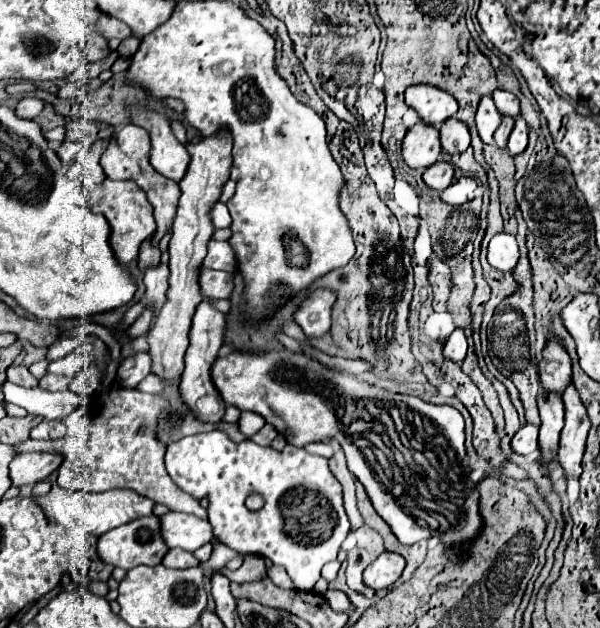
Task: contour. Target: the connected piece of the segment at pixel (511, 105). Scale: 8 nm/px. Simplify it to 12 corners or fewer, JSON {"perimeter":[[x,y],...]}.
{"perimeter":[[494,90],[492,98],[502,116],[520,116],[512,92]]}

